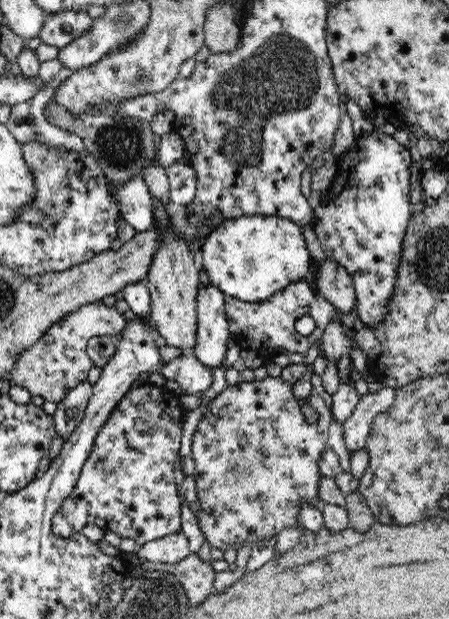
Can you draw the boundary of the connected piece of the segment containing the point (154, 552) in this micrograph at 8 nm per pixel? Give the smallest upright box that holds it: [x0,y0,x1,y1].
[135,531,190,563]

